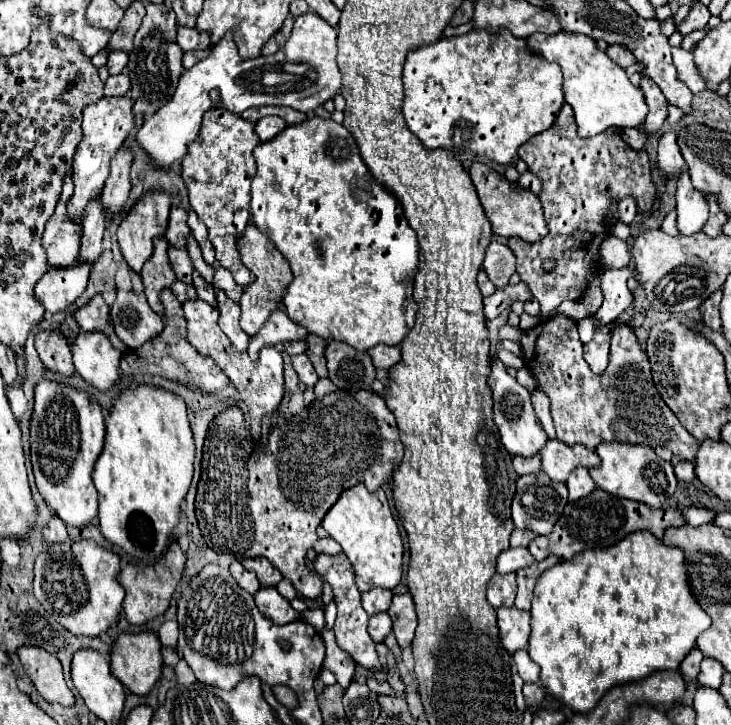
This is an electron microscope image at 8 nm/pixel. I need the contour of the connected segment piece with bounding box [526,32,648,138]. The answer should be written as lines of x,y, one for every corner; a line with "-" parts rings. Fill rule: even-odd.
556,32
556,34
532,34
526,40
526,50
530,54
538,54
548,62
560,64
564,72
564,98
574,110
574,118
578,124
578,134
582,138
596,136
604,132
608,126
620,128
636,128
644,122
648,114
648,106
644,102
644,94
640,88
632,86
626,72
614,64
604,52
598,50
596,42
584,34

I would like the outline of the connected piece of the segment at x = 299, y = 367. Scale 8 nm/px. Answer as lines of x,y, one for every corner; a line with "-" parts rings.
298,354
298,356
292,356
292,364
294,364
294,370
298,372
300,380
306,384
306,386
314,386
318,382
318,374
310,362
310,358
306,354

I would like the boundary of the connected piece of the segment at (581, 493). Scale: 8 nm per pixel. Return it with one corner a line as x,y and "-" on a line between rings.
576,468
570,474
570,478
566,480
566,486
568,486
568,492
570,492
570,500
580,500
596,488
594,480
588,474
588,468

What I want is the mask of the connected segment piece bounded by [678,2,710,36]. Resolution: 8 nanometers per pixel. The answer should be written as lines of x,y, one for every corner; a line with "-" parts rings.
694,2
688,18
678,26
678,32
686,36
686,34
690,34
694,30
704,30
708,20
710,20
710,10
702,2

